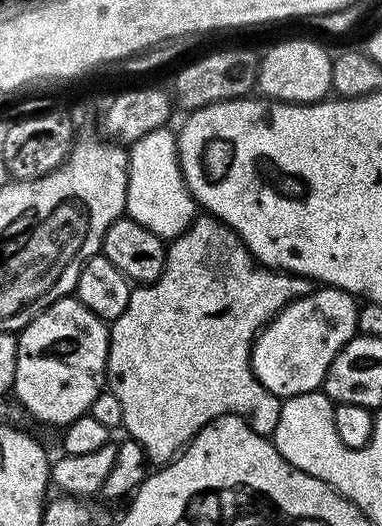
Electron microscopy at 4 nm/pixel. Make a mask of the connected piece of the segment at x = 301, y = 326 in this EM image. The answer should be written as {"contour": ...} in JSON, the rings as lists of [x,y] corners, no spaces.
{"contour":[[[334,286],[315,288],[307,296],[296,298],[294,302],[284,306],[266,324],[255,343],[255,357],[252,359],[251,365],[259,384],[263,384],[263,388],[267,388],[267,392],[276,394],[282,400],[293,398],[297,394],[311,394],[320,391],[325,385],[325,377],[336,354],[358,335],[358,309],[359,302],[354,295]]]}

